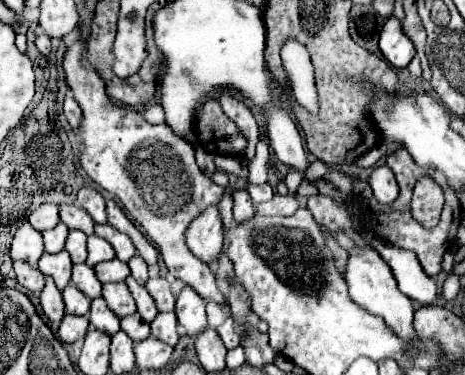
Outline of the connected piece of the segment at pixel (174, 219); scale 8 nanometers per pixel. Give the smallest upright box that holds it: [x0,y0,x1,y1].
[63,40,225,304]

